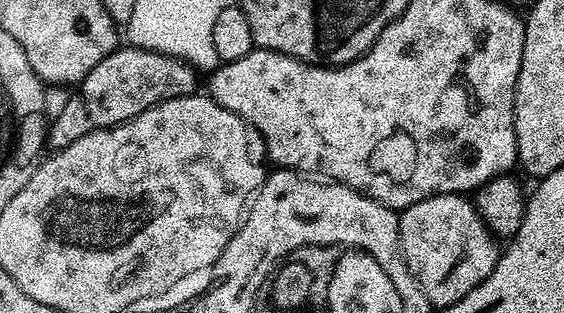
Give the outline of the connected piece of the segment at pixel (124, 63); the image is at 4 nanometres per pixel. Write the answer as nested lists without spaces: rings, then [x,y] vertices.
[[[120,46],[105,58],[101,58],[101,62],[97,62],[97,66],[93,66],[93,70],[89,70],[87,77],[68,95],[61,114],[50,121],[46,147],[58,150],[65,146],[73,146],[73,142],[77,142],[77,138],[85,138],[85,134],[93,134],[97,130],[116,128],[118,124],[137,118],[142,112],[161,102],[169,102],[173,98],[182,96],[194,96],[197,92],[195,76],[197,76],[196,69],[183,60],[163,56],[161,53],[151,52],[149,49]]]

